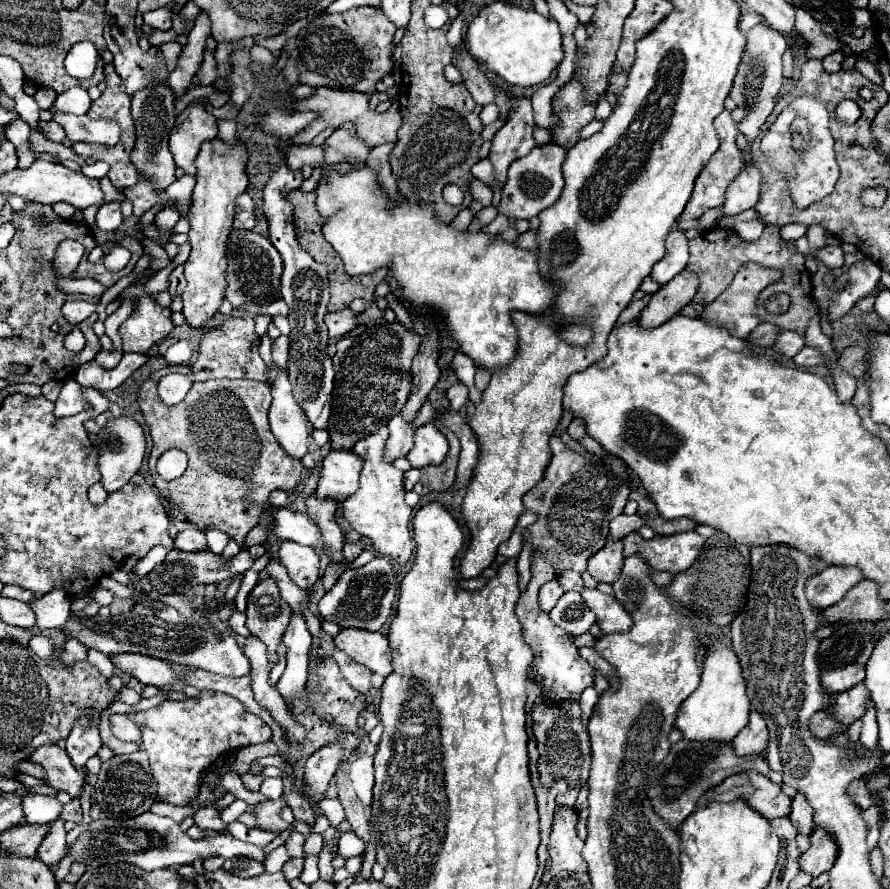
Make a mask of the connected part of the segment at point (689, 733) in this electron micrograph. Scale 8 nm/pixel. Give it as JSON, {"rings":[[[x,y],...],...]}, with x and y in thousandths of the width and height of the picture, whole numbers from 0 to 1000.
{"rings":[[[802,720],[793,733],[789,745],[787,772],[764,792],[760,803],[760,819],[766,821],[773,832],[804,832],[820,835],[840,810],[843,787],[838,783],[838,769],[834,763],[834,749],[825,729],[813,724],[811,720]]]}

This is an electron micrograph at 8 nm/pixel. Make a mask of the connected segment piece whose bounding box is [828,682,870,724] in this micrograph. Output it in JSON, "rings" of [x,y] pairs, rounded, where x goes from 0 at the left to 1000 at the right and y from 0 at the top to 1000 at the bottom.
{"rings":[[[966,767],[960,774],[944,778],[937,783],[937,796],[930,796],[930,801],[937,801],[942,810],[951,810],[951,814],[957,814],[960,810],[969,808],[973,803],[973,790],[975,790],[973,772]]]}

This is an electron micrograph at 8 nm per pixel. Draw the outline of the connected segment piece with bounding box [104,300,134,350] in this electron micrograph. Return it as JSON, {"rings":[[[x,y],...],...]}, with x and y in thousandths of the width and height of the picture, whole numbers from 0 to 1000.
{"rings":[[[139,337],[139,340],[135,342],[135,346],[133,346],[128,353],[124,353],[124,355],[119,358],[119,362],[117,362],[117,364],[119,364],[119,378],[126,382],[128,394],[137,394],[137,380],[135,380],[135,376],[133,376],[133,367],[146,355],[148,346],[151,346],[151,340]]]}

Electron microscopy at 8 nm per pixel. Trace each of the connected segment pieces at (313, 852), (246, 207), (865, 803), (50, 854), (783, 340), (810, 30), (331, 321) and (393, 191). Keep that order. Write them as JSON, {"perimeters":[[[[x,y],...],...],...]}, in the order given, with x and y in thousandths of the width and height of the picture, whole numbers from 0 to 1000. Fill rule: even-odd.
{"perimeters":[[[[348,927],[348,936],[344,938],[344,947],[342,947],[342,961],[344,963],[357,963],[360,956],[362,956],[364,947],[362,947],[362,940],[353,936],[353,929]]],[[[272,218],[265,225],[265,241],[263,241],[263,256],[270,259],[283,259],[288,254],[288,245],[285,245],[285,227],[281,223],[281,218]]],[[[966,875],[966,877],[960,877],[960,882],[955,882],[955,895],[960,895],[960,902],[966,907],[966,909],[975,909],[982,904],[982,898],[980,898],[980,891],[975,886],[975,877]]],[[[63,922],[58,929],[56,929],[56,936],[52,938],[49,947],[45,949],[43,954],[43,965],[52,972],[52,974],[63,974],[70,963],[74,961],[74,934],[72,934],[72,925],[70,922]]],[[[881,371],[881,373],[874,378],[874,382],[872,382],[872,387],[870,387],[870,394],[876,396],[876,398],[881,398],[881,400],[885,400],[885,403],[890,403],[892,398],[897,398],[897,396],[903,391],[903,387],[906,387],[906,385],[903,385],[903,378],[901,378],[901,376]]],[[[901,9],[894,11],[892,31],[897,38],[903,40],[906,49],[908,49],[908,56],[906,56],[908,65],[926,65],[930,61],[946,56],[946,49],[939,43],[930,40],[912,18],[906,18],[906,13],[901,13]]],[[[387,346],[382,351],[375,353],[366,353],[366,364],[369,364],[369,376],[371,380],[382,380],[387,376],[391,376],[393,371],[398,371],[402,367],[400,362],[400,353],[393,346]]],[[[436,160],[436,162],[427,162],[422,166],[418,166],[411,184],[422,189],[425,191],[425,200],[427,200],[427,207],[429,207],[429,214],[434,218],[438,218],[440,223],[447,220],[447,211],[445,211],[445,202],[440,198],[440,189],[438,189],[438,182],[436,182],[436,175],[440,171],[445,162],[443,160]]]]}

